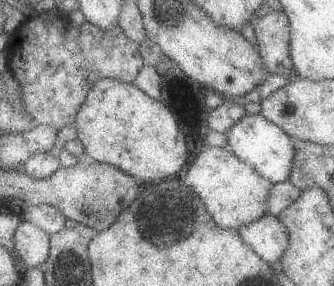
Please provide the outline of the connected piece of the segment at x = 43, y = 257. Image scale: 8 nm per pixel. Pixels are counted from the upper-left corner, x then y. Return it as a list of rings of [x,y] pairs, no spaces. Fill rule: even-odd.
[[[25,221],[16,234],[16,256],[28,264],[28,268],[43,267],[51,258],[53,235],[38,224]]]

